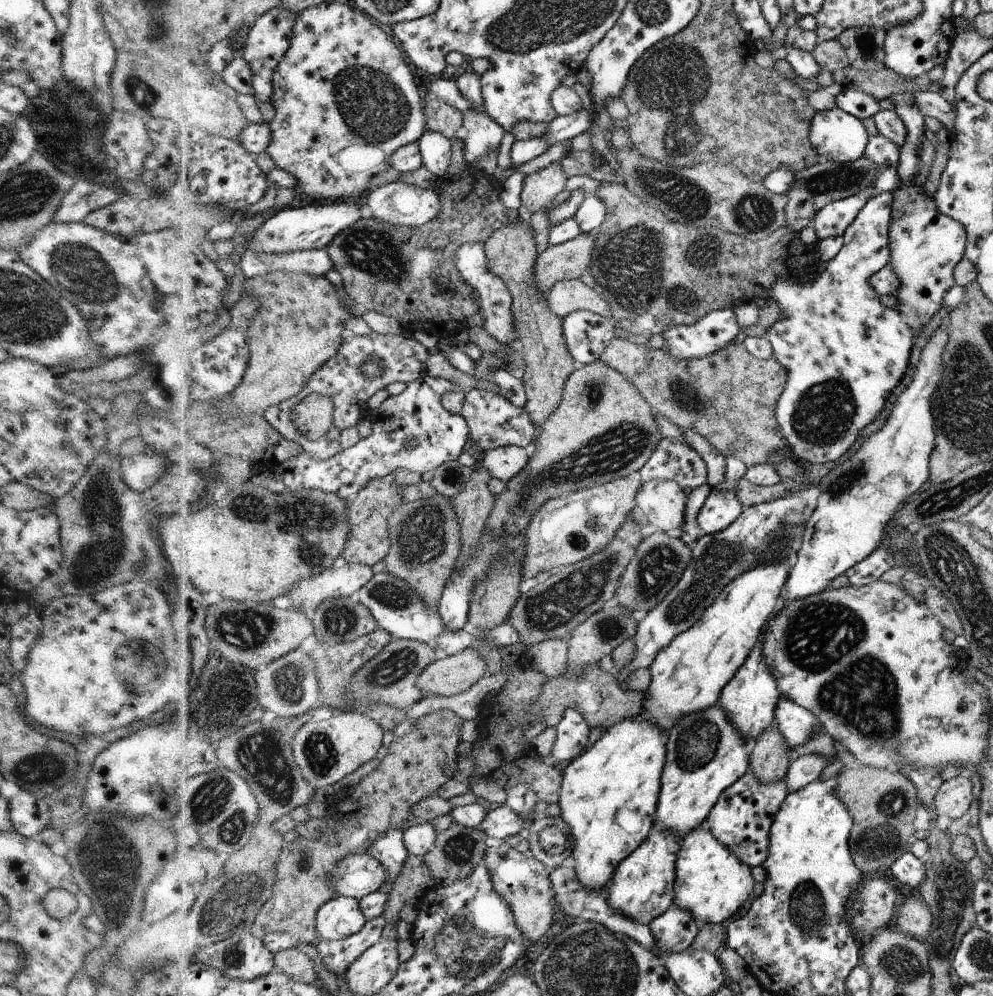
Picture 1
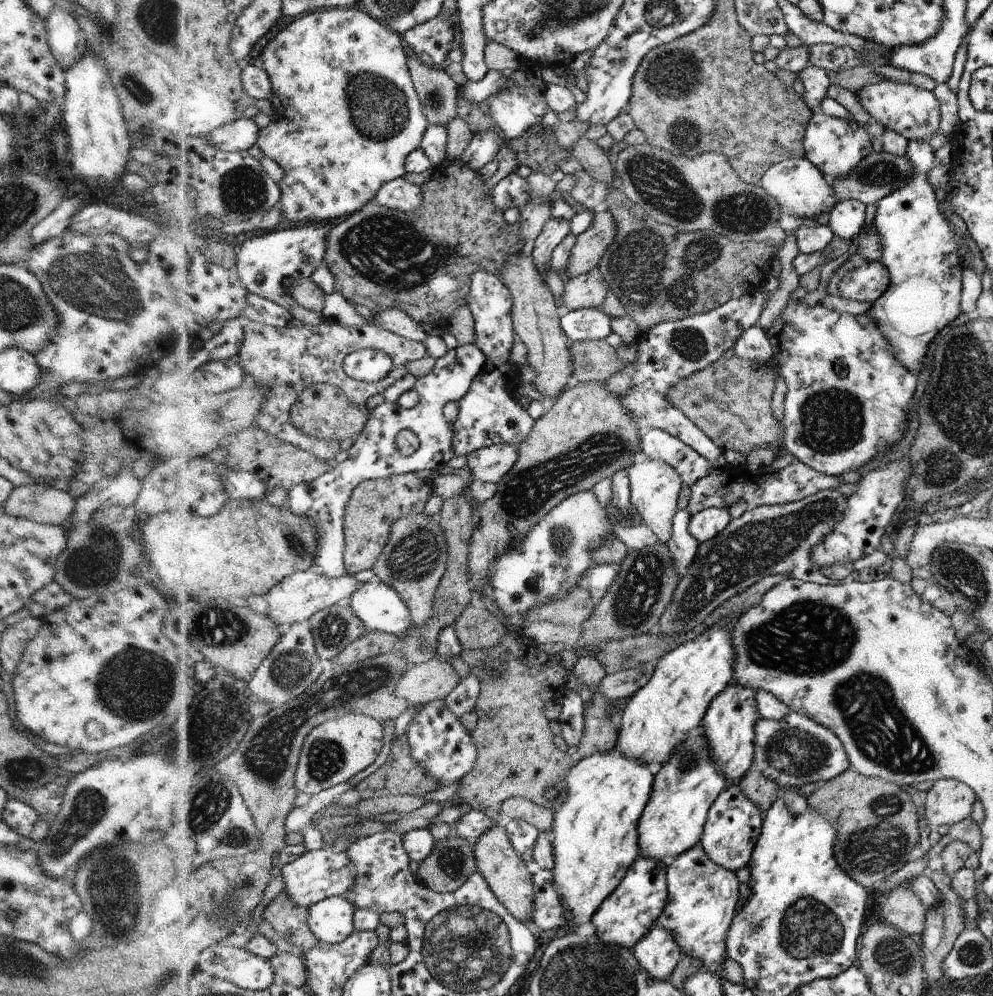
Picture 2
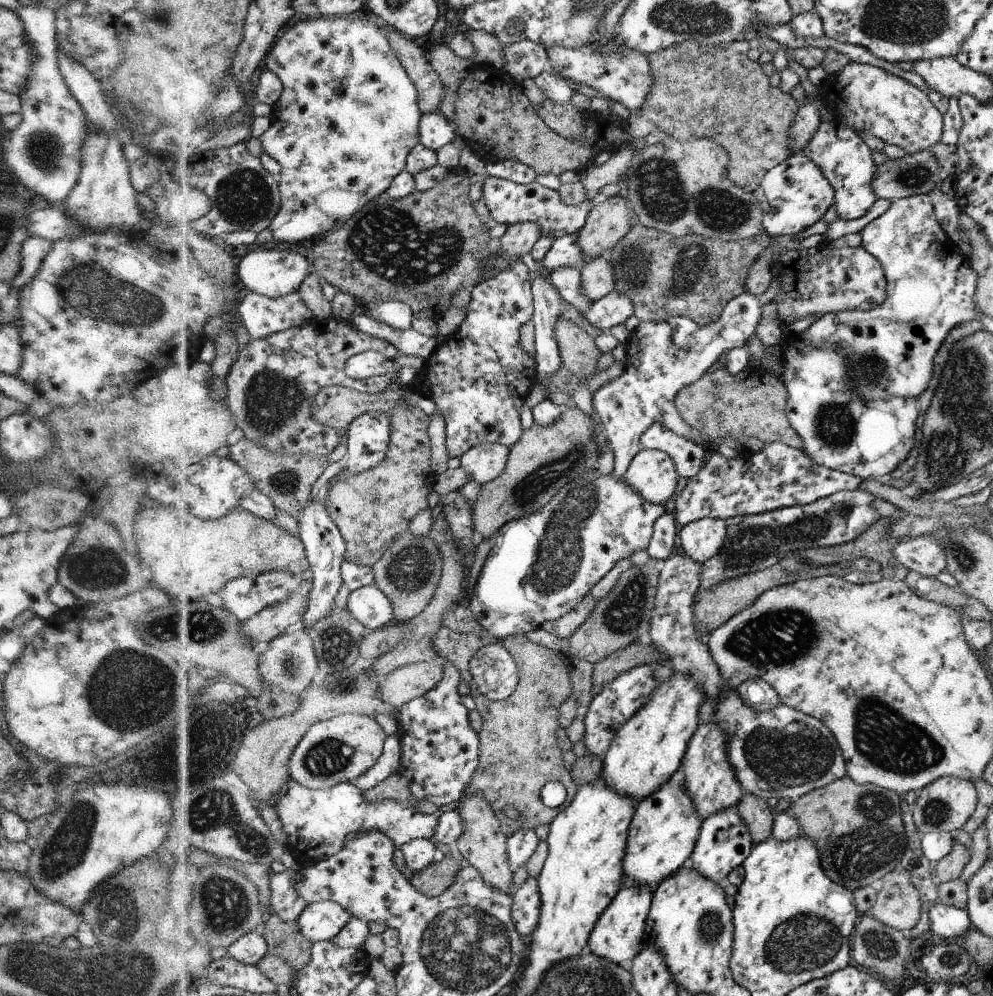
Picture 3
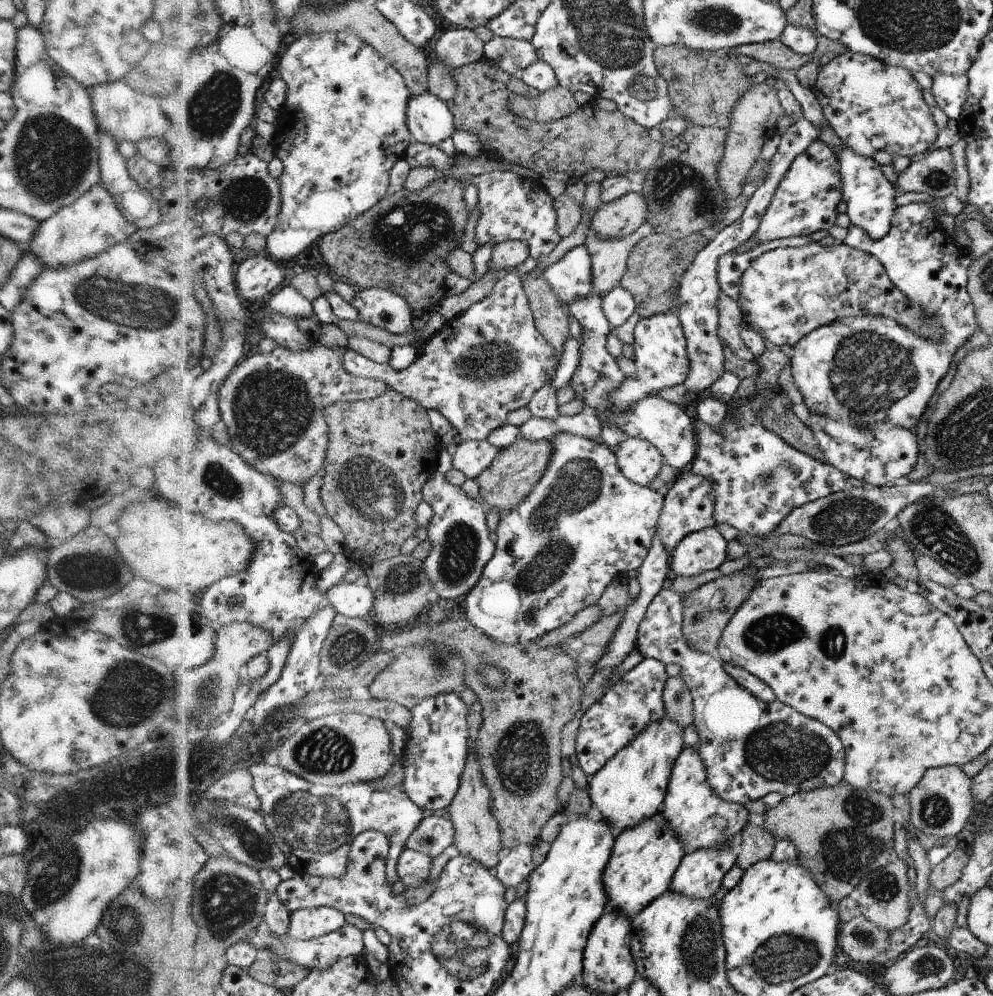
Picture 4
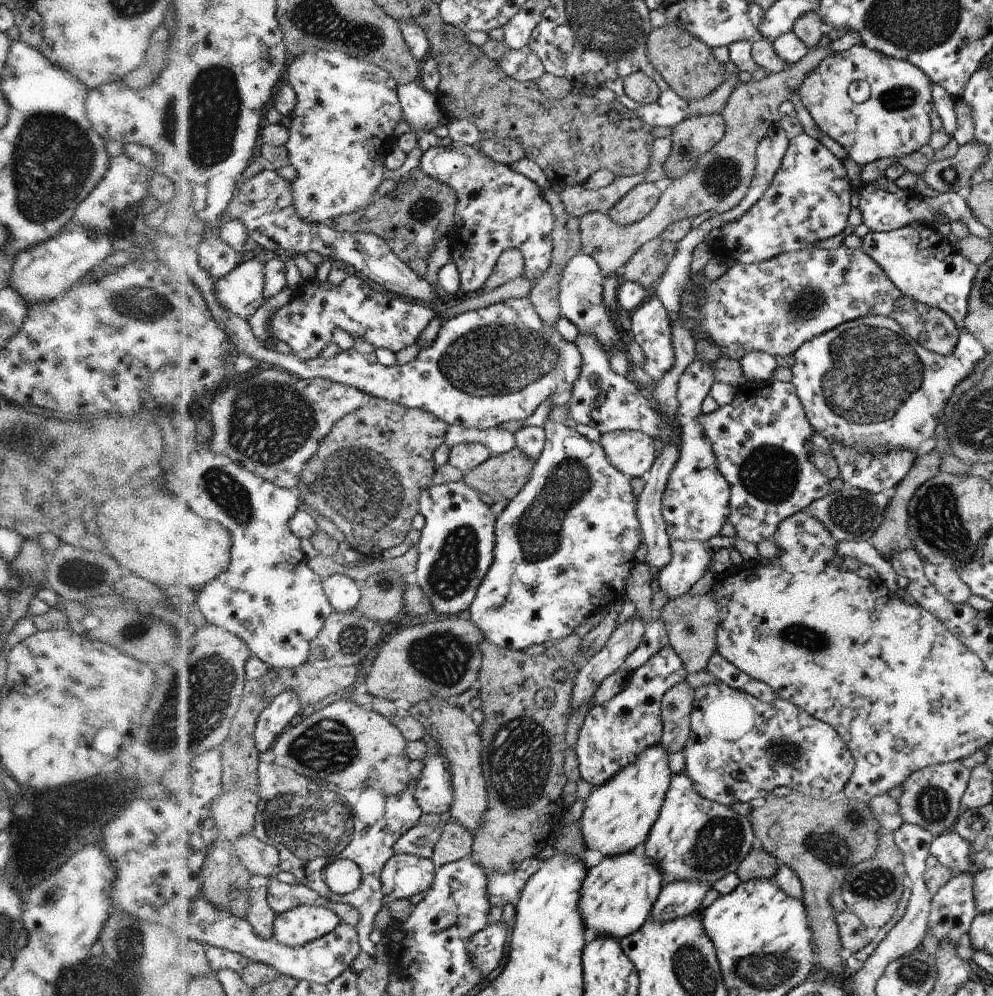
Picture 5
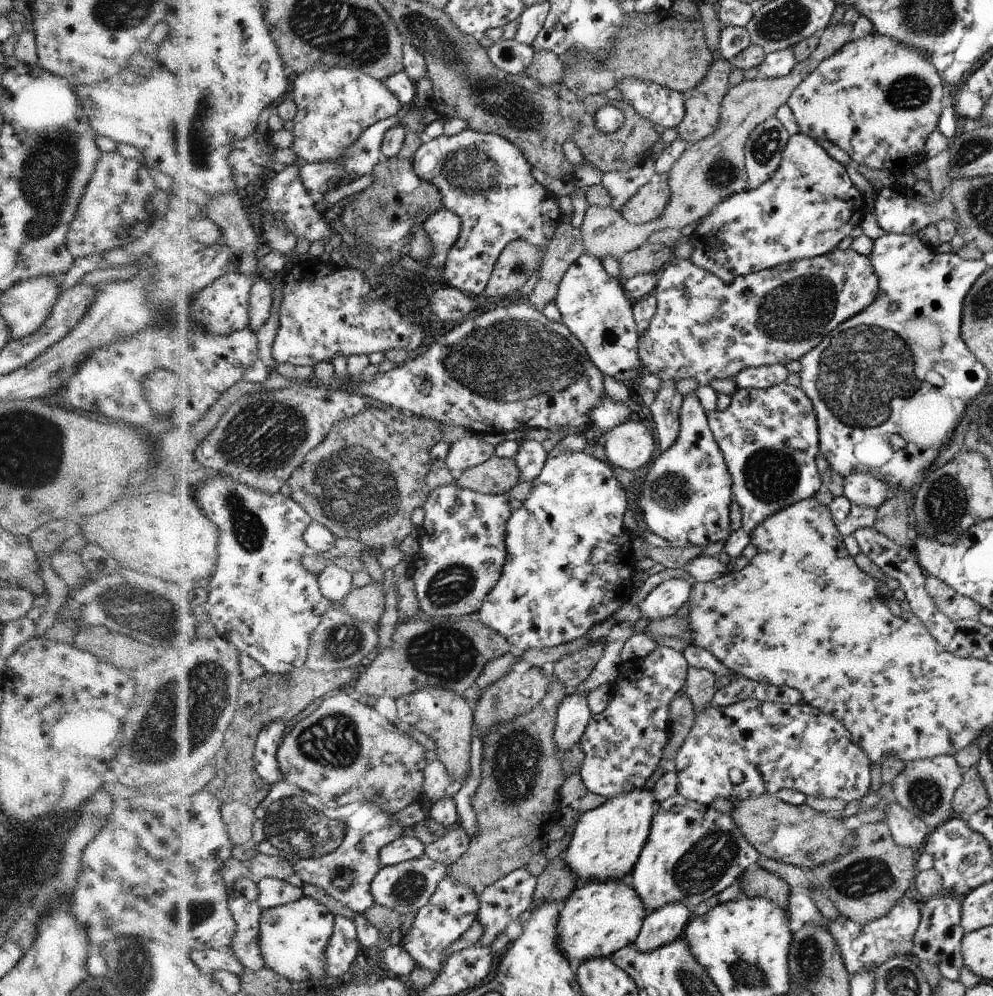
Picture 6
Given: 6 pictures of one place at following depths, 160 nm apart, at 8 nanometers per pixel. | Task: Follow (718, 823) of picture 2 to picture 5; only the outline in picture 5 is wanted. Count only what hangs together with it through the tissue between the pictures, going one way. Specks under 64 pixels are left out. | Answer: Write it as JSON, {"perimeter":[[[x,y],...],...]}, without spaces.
{"perimeter":[[[676,880],[666,884],[651,914],[654,922],[670,922],[701,911],[709,890],[710,884],[704,880]]]}

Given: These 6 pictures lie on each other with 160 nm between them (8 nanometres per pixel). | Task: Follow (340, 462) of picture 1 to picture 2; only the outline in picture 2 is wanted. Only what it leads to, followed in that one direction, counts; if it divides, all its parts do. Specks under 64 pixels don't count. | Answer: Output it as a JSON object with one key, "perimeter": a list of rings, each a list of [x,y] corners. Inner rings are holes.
{"perimeter":[[[466,344],[453,350],[448,350],[442,358],[436,360],[435,369],[423,378],[417,378],[414,389],[420,392],[422,400],[416,408],[404,408],[396,403],[384,403],[382,406],[375,408],[371,412],[371,418],[366,424],[364,431],[360,434],[355,445],[348,451],[350,457],[339,466],[332,468],[330,472],[326,472],[324,476],[314,480],[314,482],[304,482],[298,484],[289,494],[289,503],[292,506],[294,514],[300,514],[304,518],[312,518],[318,528],[320,528],[320,548],[318,548],[318,556],[316,556],[315,567],[330,576],[330,578],[341,578],[346,572],[346,562],[344,562],[344,550],[346,550],[346,534],[344,534],[344,516],[346,516],[346,508],[348,502],[351,502],[356,488],[372,479],[386,479],[396,475],[410,474],[416,472],[418,474],[432,474],[438,467],[450,462],[456,457],[452,450],[452,428],[453,424],[446,421],[443,415],[444,406],[452,401],[460,401],[470,390],[474,380],[478,374],[482,374],[486,364],[486,356],[482,354],[482,350],[474,344]],[[405,431],[412,431],[418,434],[421,440],[421,450],[416,455],[402,455],[399,450],[399,435]]]}

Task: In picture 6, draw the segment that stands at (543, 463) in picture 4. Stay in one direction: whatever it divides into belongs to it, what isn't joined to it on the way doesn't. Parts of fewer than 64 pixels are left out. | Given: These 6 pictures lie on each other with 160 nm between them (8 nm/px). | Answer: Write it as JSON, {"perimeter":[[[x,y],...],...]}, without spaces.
{"perimeter":[[[494,454],[487,461],[464,469],[460,472],[455,482],[463,489],[470,489],[473,491],[479,489],[480,492],[496,494],[508,492],[511,488],[514,488],[514,486],[520,482],[520,474],[521,471],[518,470],[515,459],[503,459]]]}

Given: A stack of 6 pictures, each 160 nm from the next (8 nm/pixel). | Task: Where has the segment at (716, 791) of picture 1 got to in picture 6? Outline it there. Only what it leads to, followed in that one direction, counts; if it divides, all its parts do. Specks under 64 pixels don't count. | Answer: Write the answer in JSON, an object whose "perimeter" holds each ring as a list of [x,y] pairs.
{"perimeter":[[[595,881],[589,885],[582,885],[573,891],[560,908],[560,917],[557,918],[557,947],[575,967],[593,959],[610,958],[618,949],[624,949],[637,940],[646,916],[648,914],[642,899],[628,881]]]}

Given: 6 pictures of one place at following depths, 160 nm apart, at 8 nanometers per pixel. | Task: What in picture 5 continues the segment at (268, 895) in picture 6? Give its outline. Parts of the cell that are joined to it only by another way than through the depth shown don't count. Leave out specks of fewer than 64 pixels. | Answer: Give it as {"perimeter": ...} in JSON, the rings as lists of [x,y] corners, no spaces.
{"perimeter":[[[271,878],[270,903],[278,913],[286,913],[298,906],[316,905],[328,908],[328,903],[333,902],[324,897],[316,889],[308,887],[302,882],[296,881],[294,885],[285,884],[278,878]]]}

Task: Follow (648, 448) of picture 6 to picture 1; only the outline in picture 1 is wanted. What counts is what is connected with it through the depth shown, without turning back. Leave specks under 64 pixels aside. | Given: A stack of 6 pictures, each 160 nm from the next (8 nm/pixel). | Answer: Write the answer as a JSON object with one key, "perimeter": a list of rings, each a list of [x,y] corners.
{"perimeter":[[[669,479],[644,482],[635,497],[636,511],[658,531],[678,538],[688,506],[685,492],[680,484]]]}

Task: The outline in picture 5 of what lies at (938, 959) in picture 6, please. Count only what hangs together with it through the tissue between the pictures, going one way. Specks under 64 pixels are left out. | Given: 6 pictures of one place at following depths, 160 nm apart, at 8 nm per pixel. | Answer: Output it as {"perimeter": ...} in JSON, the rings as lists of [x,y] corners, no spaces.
{"perimeter":[[[962,872],[933,896],[928,918],[928,932],[936,940],[950,940],[958,947],[958,940],[969,932],[977,916],[974,902],[974,872]]]}

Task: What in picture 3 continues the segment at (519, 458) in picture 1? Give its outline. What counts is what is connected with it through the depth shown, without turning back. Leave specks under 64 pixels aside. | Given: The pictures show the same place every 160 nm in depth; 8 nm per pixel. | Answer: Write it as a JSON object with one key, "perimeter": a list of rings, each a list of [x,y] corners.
{"perimeter":[[[484,441],[459,458],[460,466],[469,478],[483,485],[494,480],[504,470],[508,453],[509,447]]]}

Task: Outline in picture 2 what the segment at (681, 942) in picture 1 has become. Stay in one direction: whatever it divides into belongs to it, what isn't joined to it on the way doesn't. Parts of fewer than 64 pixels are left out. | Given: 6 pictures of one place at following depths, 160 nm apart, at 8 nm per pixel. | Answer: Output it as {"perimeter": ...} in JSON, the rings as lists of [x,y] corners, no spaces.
{"perimeter":[[[654,926],[634,946],[633,952],[646,972],[658,980],[669,980],[683,957],[682,946],[674,940],[674,934],[662,926]]]}

